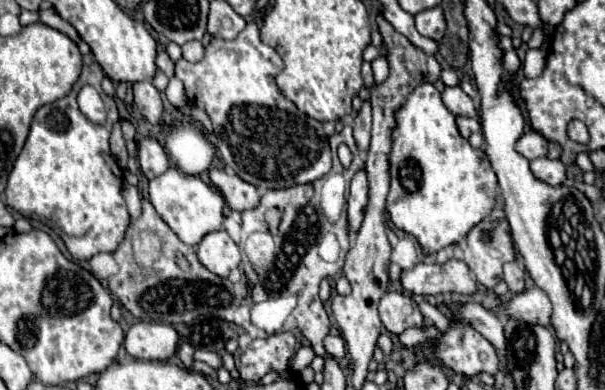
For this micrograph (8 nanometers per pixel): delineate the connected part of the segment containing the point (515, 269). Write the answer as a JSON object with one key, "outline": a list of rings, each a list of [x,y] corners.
{"outline":[[[517,262],[505,264],[505,268],[503,268],[503,280],[507,282],[507,286],[509,286],[511,292],[521,292],[525,288],[523,278],[525,278],[525,272],[519,268]]]}

